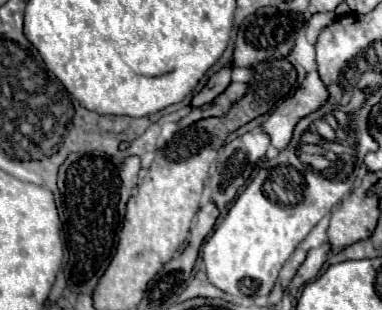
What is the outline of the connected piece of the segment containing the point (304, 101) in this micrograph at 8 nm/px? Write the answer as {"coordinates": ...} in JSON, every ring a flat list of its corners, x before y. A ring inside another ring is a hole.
{"coordinates":[[311,71,311,73,307,73,307,77,301,83,301,87,297,89,297,93,293,97,285,99,259,129,263,133,267,133,271,139,271,145,281,151,291,141,293,127,303,117,317,111,325,103,325,99,327,99,327,89,321,83,317,71]]}

